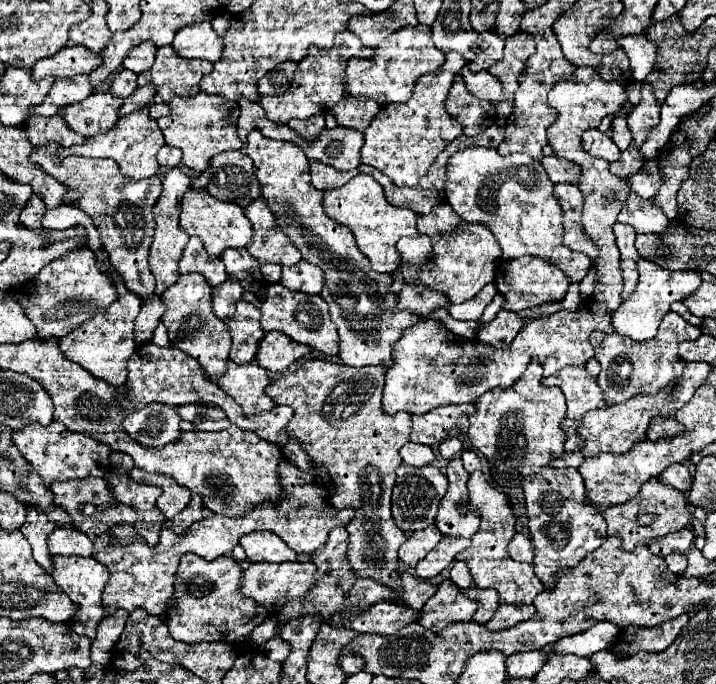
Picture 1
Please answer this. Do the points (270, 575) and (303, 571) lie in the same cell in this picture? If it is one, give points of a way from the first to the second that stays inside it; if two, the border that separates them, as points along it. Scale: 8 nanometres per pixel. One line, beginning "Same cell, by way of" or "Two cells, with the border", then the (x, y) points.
Same cell, by way of (287, 573)

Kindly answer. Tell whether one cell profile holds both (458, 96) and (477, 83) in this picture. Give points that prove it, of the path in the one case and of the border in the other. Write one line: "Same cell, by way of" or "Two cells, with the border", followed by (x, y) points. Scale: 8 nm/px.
Two cells, with the border (459, 73), (461, 73), (461, 75), (463, 76), (462, 80), (464, 80), (464, 82), (466, 83), (467, 89), (477, 99), (491, 102)

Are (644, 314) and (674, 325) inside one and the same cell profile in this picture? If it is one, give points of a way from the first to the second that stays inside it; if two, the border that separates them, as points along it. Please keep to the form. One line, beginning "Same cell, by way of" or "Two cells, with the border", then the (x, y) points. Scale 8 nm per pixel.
Two cells, with the border (615, 331), (618, 334), (629, 336), (632, 340), (638, 342), (652, 339), (657, 334), (662, 318), (669, 311)

